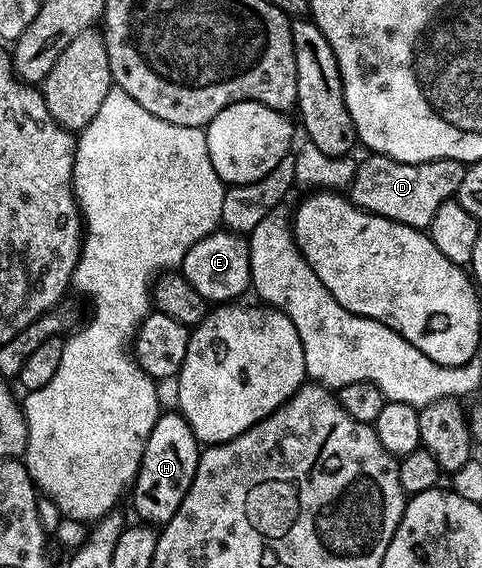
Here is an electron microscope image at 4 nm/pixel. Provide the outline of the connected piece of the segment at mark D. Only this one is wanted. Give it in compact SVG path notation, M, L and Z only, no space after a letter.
M375 153L367 157L369 159L359 160L356 175L352 178L352 202L371 215L381 215L421 229L430 225L434 213L438 213L438 205L455 196L466 170L465 164L453 159L403 163Z

